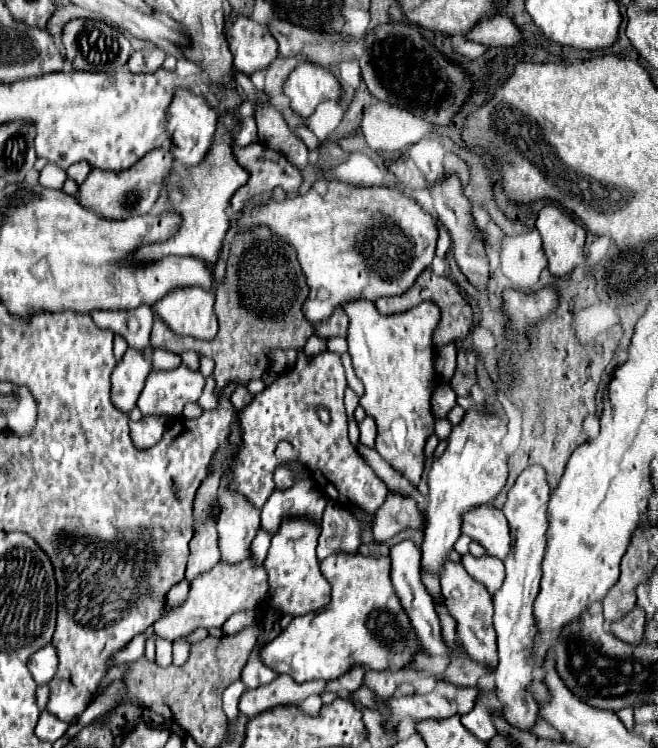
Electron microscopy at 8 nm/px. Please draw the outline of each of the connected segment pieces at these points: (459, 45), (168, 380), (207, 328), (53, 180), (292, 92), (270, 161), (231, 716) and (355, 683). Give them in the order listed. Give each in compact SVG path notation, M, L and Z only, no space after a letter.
M454 37L454 39L452 39L452 51L458 53L460 57L466 57L466 59L476 59L476 57L480 57L486 49L488 49L488 47L478 45L478 43L474 43L474 41L468 41L468 39L466 39L466 41L460 39L460 37Z
M186 365L172 371L152 371L138 399L138 409L142 415L182 415L188 401L198 401L202 387L204 377Z
M178 287L168 291L152 305L152 313L176 335L214 339L218 333L214 293L202 287Z
M46 165L40 173L40 179L38 179L38 183L48 189L60 189L64 181L66 181L66 171L56 165Z
M302 63L284 81L284 95L290 99L290 109L308 119L322 101L340 99L340 83L334 75L320 65Z
M252 143L252 145L248 145L248 147L234 147L234 157L236 157L238 163L250 173L248 183L246 183L244 187L240 187L240 189L234 193L232 201L230 201L234 213L240 213L240 211L246 207L246 203L250 203L252 199L256 199L256 197L260 197L260 195L264 195L264 199L272 197L272 193L274 193L276 187L280 187L286 195L294 195L294 193L298 193L298 189L300 189L300 185L302 185L302 175L300 175L300 171L296 169L296 165L290 163L282 153L278 153L278 151L270 149L270 147L264 147L264 145L260 145L260 143Z
M240 679L230 687L226 687L226 693L222 695L222 699L224 699L224 713L228 721L234 721L238 717L238 699L244 691L246 691L246 685Z
M352 667L350 673L346 673L344 677L336 679L336 681L330 681L326 687L324 687L324 693L326 691L332 691L332 693L340 693L340 691L356 691L360 685L362 685L362 679L364 679L364 673L366 669L364 667Z

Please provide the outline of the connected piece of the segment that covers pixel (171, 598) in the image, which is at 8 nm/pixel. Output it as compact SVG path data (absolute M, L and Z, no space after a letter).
M183 579L180 583L171 588L167 594L167 602L165 609L171 609L182 604L187 598L189 592L189 585L186 579Z

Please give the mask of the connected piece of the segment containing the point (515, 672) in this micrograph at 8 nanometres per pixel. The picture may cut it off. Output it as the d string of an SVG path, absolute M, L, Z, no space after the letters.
M528 467L520 473L516 483L508 491L508 499L502 507L502 513L506 515L510 525L512 547L510 547L510 555L504 559L506 579L502 587L492 595L494 629L498 635L498 655L500 655L500 663L494 671L496 677L494 691L504 707L504 719L520 731L530 731L538 719L538 705L532 693L528 691L532 683L530 643L534 643L534 599L540 589L540 577L542 577L540 565L546 549L548 501L550 501L550 487L544 479L544 469Z

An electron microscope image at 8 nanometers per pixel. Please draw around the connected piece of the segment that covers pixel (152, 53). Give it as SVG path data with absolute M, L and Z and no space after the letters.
M158 47L154 49L140 49L140 51L134 51L128 59L128 67L130 71L134 73L154 73L162 67L166 59L166 53Z

